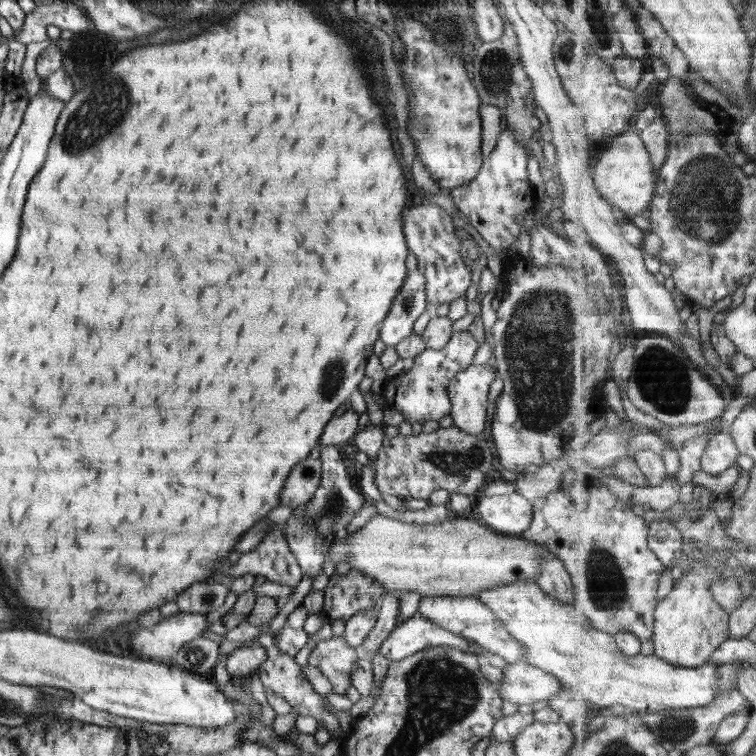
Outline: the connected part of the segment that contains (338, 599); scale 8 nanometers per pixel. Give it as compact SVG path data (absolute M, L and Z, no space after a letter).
M351 569L345 576L334 572L324 591L324 614L335 620L348 621L357 612L378 607L386 594L384 586L372 577Z

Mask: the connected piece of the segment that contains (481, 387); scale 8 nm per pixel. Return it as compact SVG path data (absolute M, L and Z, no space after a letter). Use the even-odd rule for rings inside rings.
M472 363L456 373L447 388L455 427L472 436L482 436L488 420L488 390L497 378L498 373L488 363Z

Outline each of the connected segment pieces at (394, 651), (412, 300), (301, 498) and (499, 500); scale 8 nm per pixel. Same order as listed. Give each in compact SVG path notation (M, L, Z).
M418 614L394 627L390 636L382 642L382 646L378 646L376 654L391 662L400 661L431 646L459 648L476 656L475 648L470 646L469 639L450 632Z
M409 250L407 275L386 315L379 338L386 347L395 347L413 334L414 322L429 309L426 300L424 275L415 268L415 261Z
M312 457L294 466L284 481L279 504L294 506L309 501L316 492L321 479L321 462Z
M516 491L507 495L478 495L473 508L480 514L480 523L508 536L522 537L534 523L533 503Z

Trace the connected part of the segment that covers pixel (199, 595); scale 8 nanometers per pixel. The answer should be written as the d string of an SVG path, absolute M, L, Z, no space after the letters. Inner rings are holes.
M218 579L208 583L198 582L192 584L190 590L184 590L180 594L176 604L182 612L206 615L224 604L228 592L228 588L225 588Z

